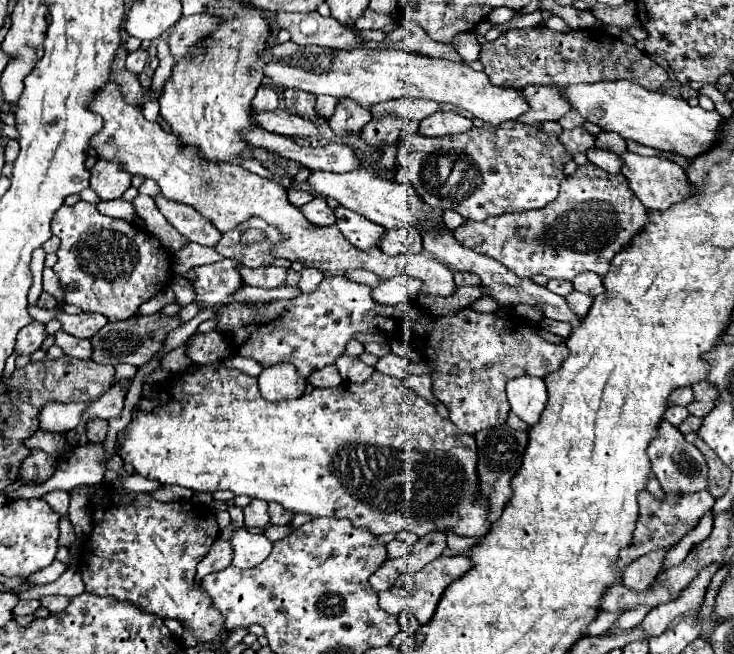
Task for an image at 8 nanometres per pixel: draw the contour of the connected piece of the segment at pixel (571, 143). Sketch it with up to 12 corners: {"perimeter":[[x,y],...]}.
{"perimeter":[[582,126],[564,130],[560,142],[568,154],[586,154],[594,136]]}

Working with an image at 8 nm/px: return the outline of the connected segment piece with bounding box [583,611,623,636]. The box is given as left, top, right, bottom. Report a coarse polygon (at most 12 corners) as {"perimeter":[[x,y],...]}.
{"perimeter":[[600,611],[584,630],[598,636],[611,628],[623,612]]}

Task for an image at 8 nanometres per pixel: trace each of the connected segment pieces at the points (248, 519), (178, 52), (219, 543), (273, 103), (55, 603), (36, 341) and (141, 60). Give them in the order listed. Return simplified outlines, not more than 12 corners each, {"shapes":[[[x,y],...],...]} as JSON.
{"shapes":[[[252,500],[244,508],[246,526],[268,524],[268,504]],[[212,14],[180,18],[170,36],[170,50],[182,60],[188,46],[220,26]],[[216,540],[198,564],[196,578],[224,570],[232,560],[230,542]],[[260,86],[252,108],[256,112],[278,110],[274,88]],[[44,596],[40,604],[50,612],[62,612],[70,598]],[[30,322],[18,332],[16,354],[32,354],[46,338],[44,324]],[[138,48],[128,54],[126,68],[134,76],[140,76],[146,62],[148,52]]]}

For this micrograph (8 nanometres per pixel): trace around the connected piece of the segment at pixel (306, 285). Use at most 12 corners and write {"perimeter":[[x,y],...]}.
{"perimeter":[[304,268],[298,288],[312,292],[324,278],[314,268]]}

